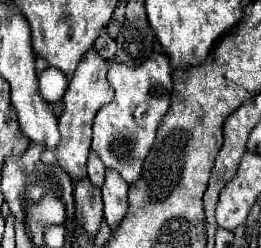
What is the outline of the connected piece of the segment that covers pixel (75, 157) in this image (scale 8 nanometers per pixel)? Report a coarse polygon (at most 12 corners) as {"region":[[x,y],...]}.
{"region":[[79,62],[59,116],[61,144],[41,160],[73,184],[87,176],[93,118],[113,100],[107,62]]}

